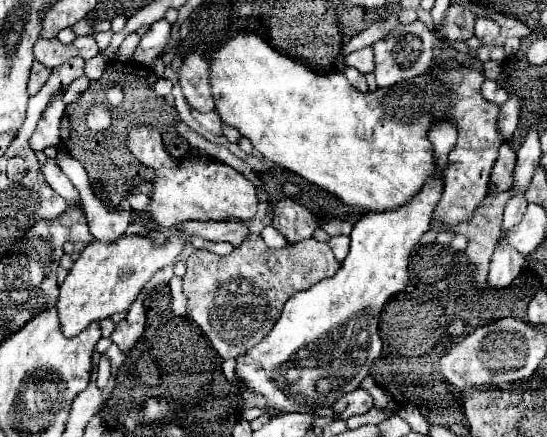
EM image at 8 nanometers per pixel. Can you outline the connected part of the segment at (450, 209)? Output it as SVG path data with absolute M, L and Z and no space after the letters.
M246 32L232 36L226 46L216 50L216 56L210 64L212 94L222 122L234 126L242 136L246 136L264 158L286 170L292 170L322 190L328 190L344 204L360 206L366 212L400 208L420 192L436 168L428 132L438 120L450 120L456 126L458 142L448 156L448 164L442 168L442 198L432 216L434 222L440 222L448 228L468 222L480 202L486 198L490 172L496 164L498 148L502 144L502 134L498 128L500 106L482 96L480 90L484 80L484 74L470 66L450 68L444 70L444 74L442 68L430 68L426 74L398 82L386 90L362 94L348 84L344 74L316 74L304 64L278 54L258 34Z

